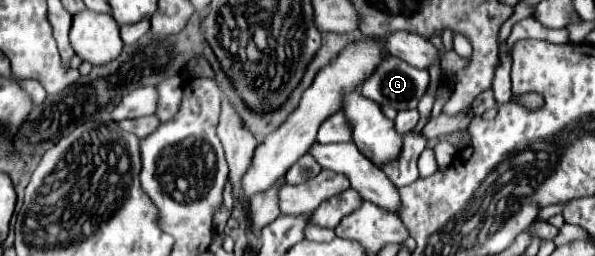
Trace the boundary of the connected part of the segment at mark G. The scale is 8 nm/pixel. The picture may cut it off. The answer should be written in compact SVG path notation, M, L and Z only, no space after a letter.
M387 57L377 71L361 85L361 93L379 105L413 109L429 87L429 73L411 67L399 57Z

